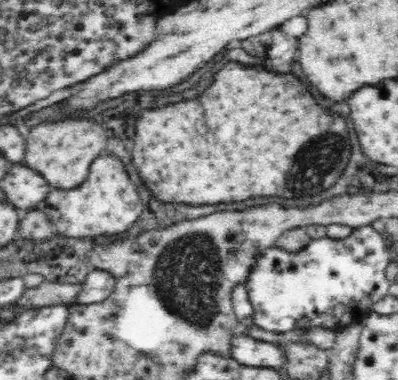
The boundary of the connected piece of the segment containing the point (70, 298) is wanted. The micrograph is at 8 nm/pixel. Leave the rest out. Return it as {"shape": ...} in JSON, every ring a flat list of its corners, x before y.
{"shape":[[55,281,29,288,26,295,17,303,33,304,38,306,71,305,79,302,79,293,83,291,83,284,60,284]]}

